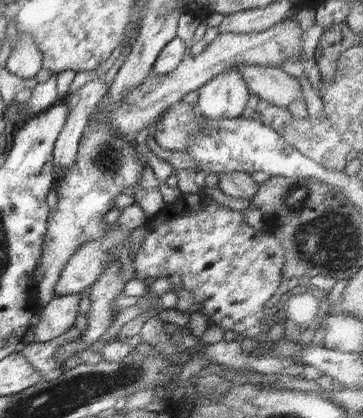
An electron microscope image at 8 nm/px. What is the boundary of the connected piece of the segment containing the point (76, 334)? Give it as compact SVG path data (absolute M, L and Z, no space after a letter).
M81 323L70 328L62 336L49 340L48 342L36 342L24 345L23 353L24 358L34 366L34 370L37 370L42 374L41 380L56 380L62 373L62 367L60 368L60 362L56 361L56 352L60 346L70 344L77 340L83 333L83 326Z

